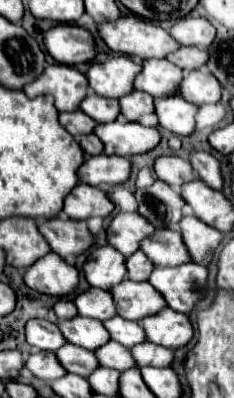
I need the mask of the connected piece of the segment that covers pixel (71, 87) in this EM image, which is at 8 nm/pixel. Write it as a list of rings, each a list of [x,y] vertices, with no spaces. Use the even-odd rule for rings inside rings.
[[[63,64],[47,66],[45,72],[35,82],[23,88],[23,92],[31,98],[51,94],[55,98],[55,108],[59,112],[77,110],[83,98],[87,96],[87,90],[89,90],[87,78],[79,70]]]

